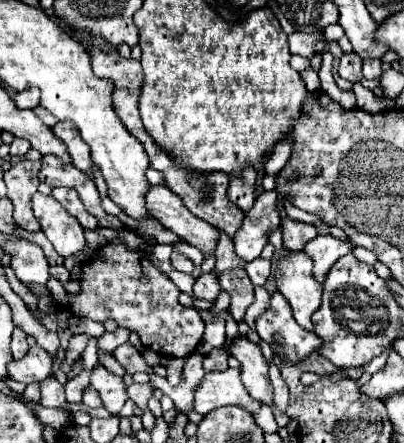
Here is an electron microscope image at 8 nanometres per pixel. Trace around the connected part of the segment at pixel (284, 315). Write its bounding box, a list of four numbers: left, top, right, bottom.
[255,291,321,363]

